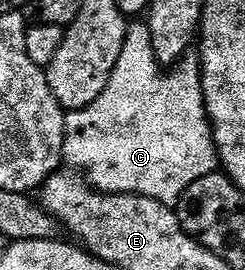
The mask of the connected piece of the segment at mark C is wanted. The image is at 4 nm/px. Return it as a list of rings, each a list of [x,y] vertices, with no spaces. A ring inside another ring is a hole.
[[[144,44],[124,46],[113,72],[109,76],[109,84],[105,84],[105,92],[97,96],[97,100],[90,102],[85,108],[72,110],[66,115],[67,127],[65,128],[65,144],[63,145],[63,161],[72,171],[78,172],[86,181],[90,182],[97,190],[105,194],[140,194],[146,198],[158,195],[159,186],[155,182],[164,182],[167,186],[179,186],[180,191],[190,188],[195,182],[195,106],[197,110],[197,50],[194,45],[182,47],[183,62],[179,62],[171,71],[163,70],[159,63],[161,51],[156,46]]]

